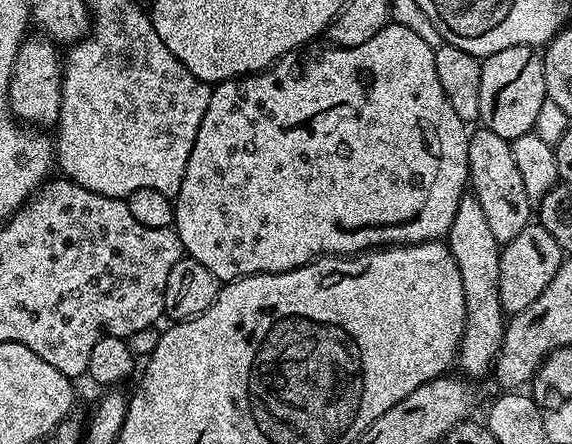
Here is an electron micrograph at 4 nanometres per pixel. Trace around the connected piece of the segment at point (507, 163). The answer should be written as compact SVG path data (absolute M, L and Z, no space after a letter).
M480 127L469 136L468 170L472 193L482 206L482 213L489 222L490 233L494 234L500 244L513 240L531 222L534 213L532 200L520 176L514 161L512 146L509 140L499 137L492 130Z

